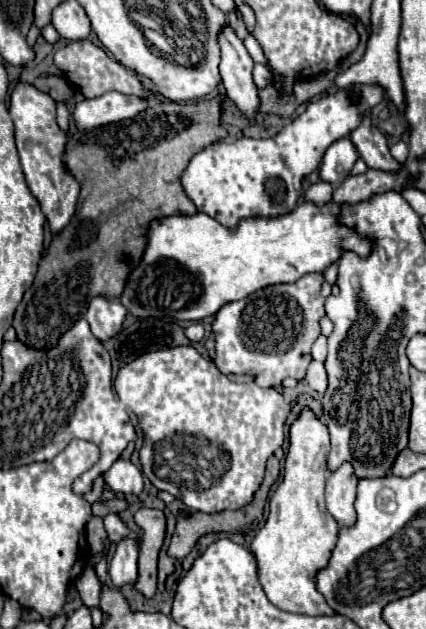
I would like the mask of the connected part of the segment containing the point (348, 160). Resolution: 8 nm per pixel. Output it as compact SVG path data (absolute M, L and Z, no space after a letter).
M340 139L328 147L328 151L322 157L322 163L318 167L318 175L322 181L330 185L340 185L352 171L354 163L358 159L356 147L350 139Z

